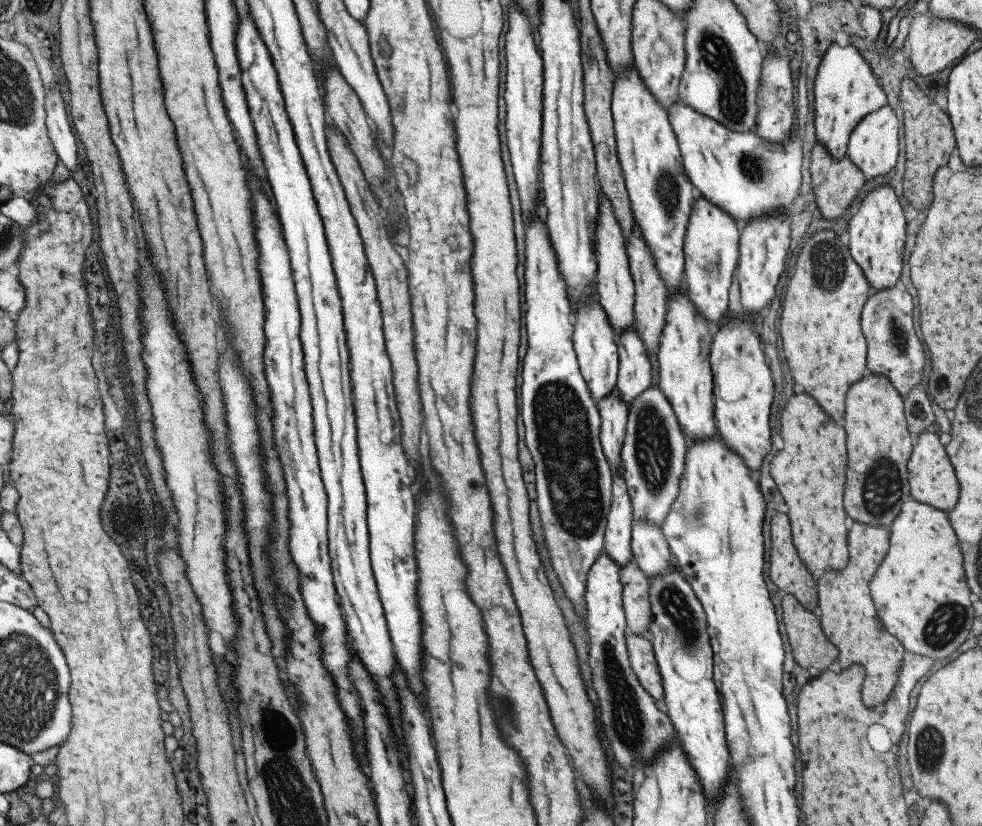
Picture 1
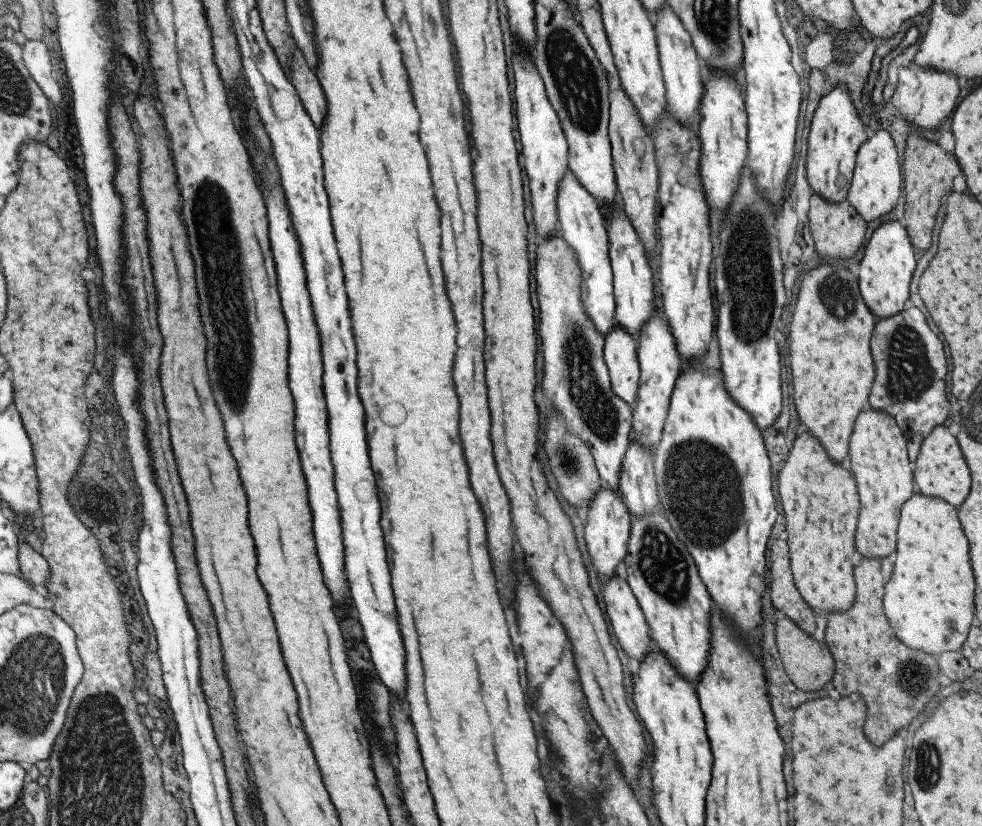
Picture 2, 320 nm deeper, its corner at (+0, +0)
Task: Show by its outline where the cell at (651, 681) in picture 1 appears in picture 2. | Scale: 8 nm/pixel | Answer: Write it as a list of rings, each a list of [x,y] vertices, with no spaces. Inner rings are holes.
[[[617,572],[601,584],[601,598],[613,636],[624,653],[639,663],[652,647],[649,627],[626,579]]]

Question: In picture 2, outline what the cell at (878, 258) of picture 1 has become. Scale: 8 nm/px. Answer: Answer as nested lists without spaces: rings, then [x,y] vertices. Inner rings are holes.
[[[897,221],[879,226],[863,248],[856,278],[863,302],[877,320],[895,316],[908,304],[908,286],[916,267],[917,253],[913,252],[906,230]]]

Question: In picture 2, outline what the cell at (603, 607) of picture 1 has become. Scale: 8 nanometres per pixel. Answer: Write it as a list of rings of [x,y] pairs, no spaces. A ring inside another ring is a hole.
[[[602,484],[588,500],[584,540],[591,564],[595,567],[601,580],[609,578],[619,570],[621,560],[626,553],[626,542],[629,538],[630,514],[620,492]]]

